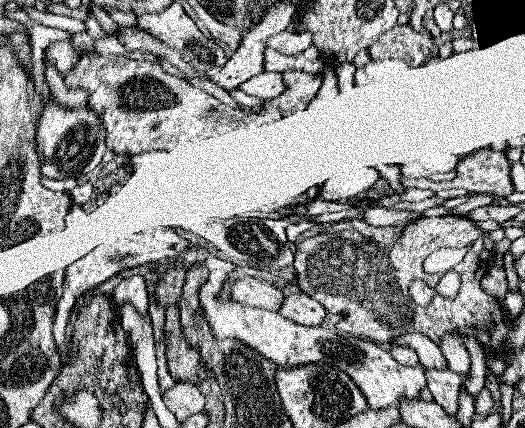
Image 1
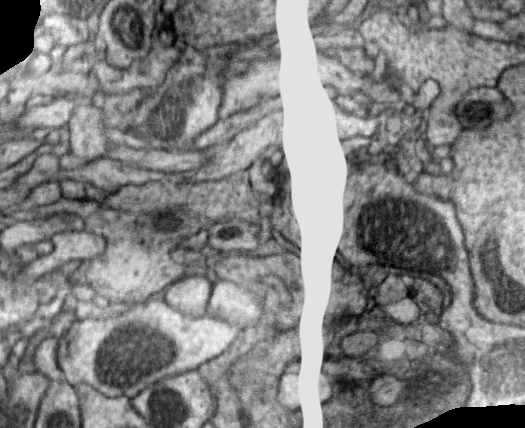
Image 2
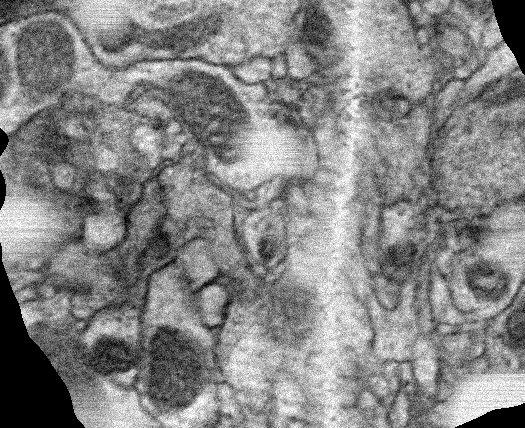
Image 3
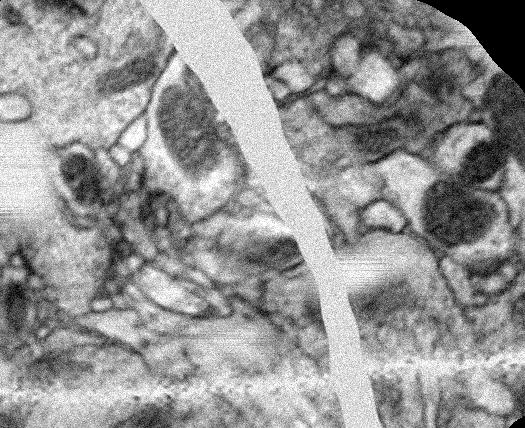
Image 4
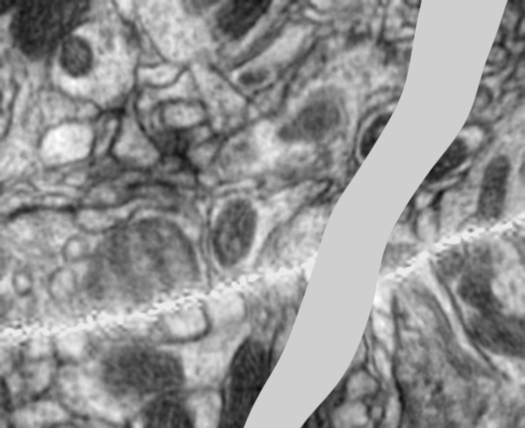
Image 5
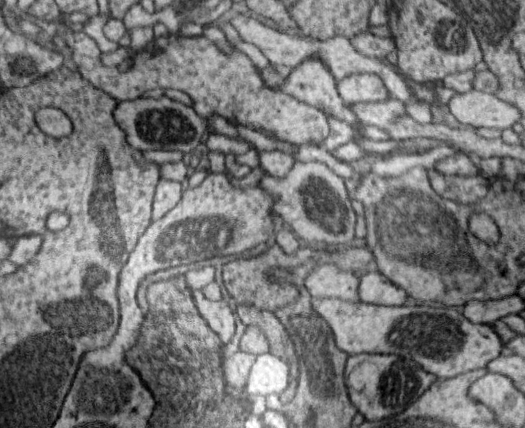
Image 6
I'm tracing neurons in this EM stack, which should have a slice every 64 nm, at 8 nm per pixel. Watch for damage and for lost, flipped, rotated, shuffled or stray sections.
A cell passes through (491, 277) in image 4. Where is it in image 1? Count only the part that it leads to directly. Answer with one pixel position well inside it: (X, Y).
(429, 354)

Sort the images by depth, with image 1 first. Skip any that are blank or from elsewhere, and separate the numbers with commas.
1, 5, 6, 4, 3, 2

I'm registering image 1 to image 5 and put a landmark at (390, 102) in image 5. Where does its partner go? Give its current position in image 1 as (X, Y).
(71, 107)

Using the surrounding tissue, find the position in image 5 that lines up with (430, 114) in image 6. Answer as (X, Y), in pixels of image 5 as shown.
(114, 146)

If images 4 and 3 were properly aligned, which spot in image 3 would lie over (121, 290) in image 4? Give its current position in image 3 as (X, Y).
(371, 118)

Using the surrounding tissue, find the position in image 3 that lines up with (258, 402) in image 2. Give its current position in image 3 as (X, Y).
(94, 273)

